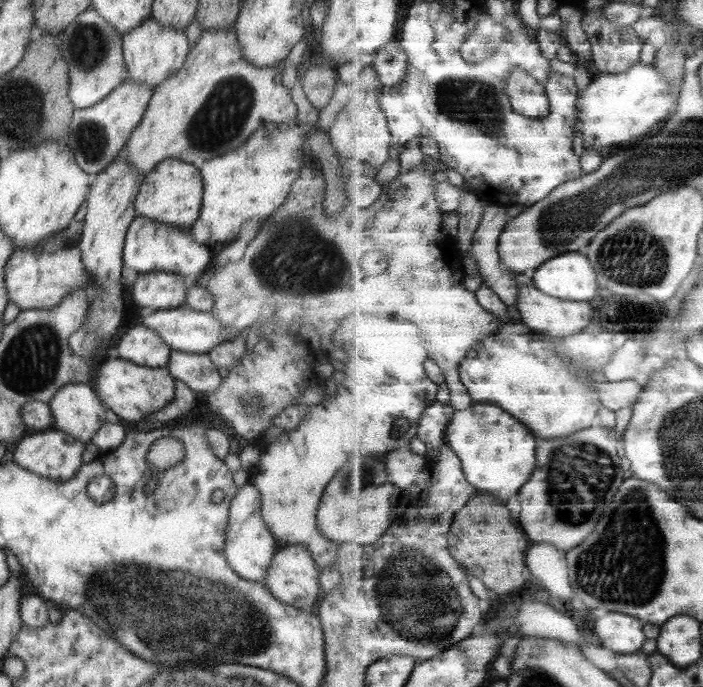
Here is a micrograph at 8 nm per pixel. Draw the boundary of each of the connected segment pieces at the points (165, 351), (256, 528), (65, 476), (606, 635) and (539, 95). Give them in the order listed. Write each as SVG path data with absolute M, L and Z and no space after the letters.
M134 326L118 342L118 357L138 366L166 367L171 348L151 328Z
M248 482L239 488L230 504L225 555L228 565L240 577L252 582L264 583L266 571L268 571L272 558L278 551L278 542L263 519L261 507L262 496L260 496L256 486Z
M52 428L51 430L43 430L33 435L24 436L10 450L9 458L28 472L57 481L65 481L72 478L83 466L82 454L86 446L86 443L76 440L74 436Z
M612 612L595 619L594 631L602 639L603 646L618 654L640 652L648 642L645 631L646 622L626 616L624 613Z
M517 68L510 76L506 92L514 102L515 111L520 114L544 118L551 113L551 99L546 86L522 68Z

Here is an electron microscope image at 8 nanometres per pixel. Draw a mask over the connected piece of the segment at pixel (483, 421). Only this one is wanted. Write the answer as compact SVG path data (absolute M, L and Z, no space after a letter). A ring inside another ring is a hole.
M475 403L466 410L457 410L447 431L447 443L462 459L468 481L480 492L490 490L490 492L496 492L496 496L502 496L508 500L520 494L538 468L538 440L536 438L530 428L515 418L511 411L502 406L484 403Z

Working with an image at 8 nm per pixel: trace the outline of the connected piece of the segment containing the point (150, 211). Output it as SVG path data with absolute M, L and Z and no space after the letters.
M167 158L144 175L135 200L135 211L138 216L156 222L190 228L199 219L202 201L203 178L198 167L180 159Z

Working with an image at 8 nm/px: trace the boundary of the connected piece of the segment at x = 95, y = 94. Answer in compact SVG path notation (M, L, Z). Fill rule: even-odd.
M86 10L68 25L58 37L64 60L69 66L69 97L76 109L83 109L104 100L111 90L129 78L123 60L122 33L96 10Z

